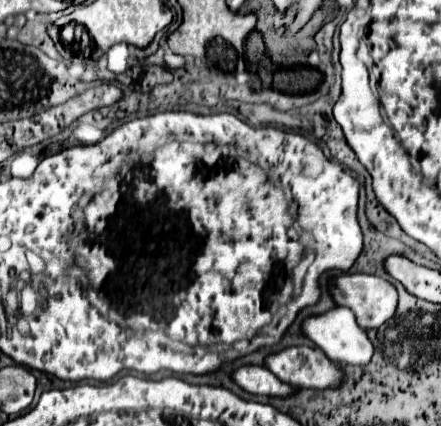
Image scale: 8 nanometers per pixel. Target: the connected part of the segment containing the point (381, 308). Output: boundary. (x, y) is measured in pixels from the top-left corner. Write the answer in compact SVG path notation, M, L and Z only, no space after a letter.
M344 273L338 275L330 285L330 295L338 307L348 307L362 329L378 329L382 323L386 323L398 305L398 295L392 283L386 279L380 279L376 275L366 273Z

